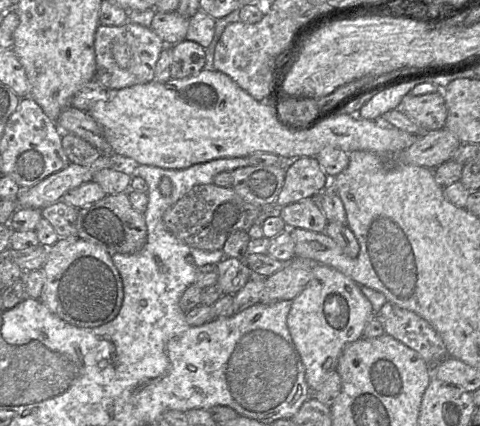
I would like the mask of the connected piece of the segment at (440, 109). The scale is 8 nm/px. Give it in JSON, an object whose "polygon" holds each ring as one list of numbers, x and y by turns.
{"polygon":[[442,91,420,96,407,94,398,109,415,121,423,132,445,128,447,107]]}

